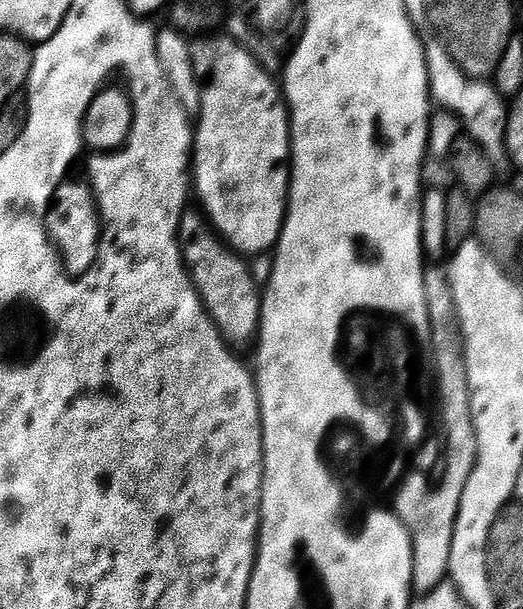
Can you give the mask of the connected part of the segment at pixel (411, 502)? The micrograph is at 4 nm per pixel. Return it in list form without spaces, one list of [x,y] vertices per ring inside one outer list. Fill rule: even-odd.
[[[428,267],[423,274],[423,281],[425,282],[425,302],[427,303],[427,309],[429,310],[429,326],[431,327],[431,340],[432,340],[432,358],[435,363],[435,379],[437,381],[437,407],[441,413],[441,419],[443,422],[443,435],[445,437],[445,463],[442,465],[443,477],[439,480],[439,485],[436,488],[431,488],[431,484],[426,475],[423,474],[409,474],[405,480],[406,487],[401,487],[395,494],[394,499],[394,512],[399,516],[404,526],[411,531],[411,545],[413,546],[413,578],[411,579],[412,585],[420,593],[432,592],[438,584],[444,583],[448,579],[449,573],[447,567],[449,566],[449,550],[453,550],[453,530],[455,529],[455,523],[457,522],[457,514],[459,513],[459,503],[461,502],[461,494],[465,490],[465,482],[469,482],[469,474],[473,474],[473,466],[477,462],[477,438],[475,437],[475,423],[473,422],[473,414],[471,413],[471,395],[469,394],[469,374],[467,373],[467,359],[465,358],[465,350],[463,349],[463,331],[461,330],[461,322],[459,321],[459,315],[457,314],[457,306],[453,302],[453,290],[451,289],[451,277],[446,271],[443,272],[439,268]]]

